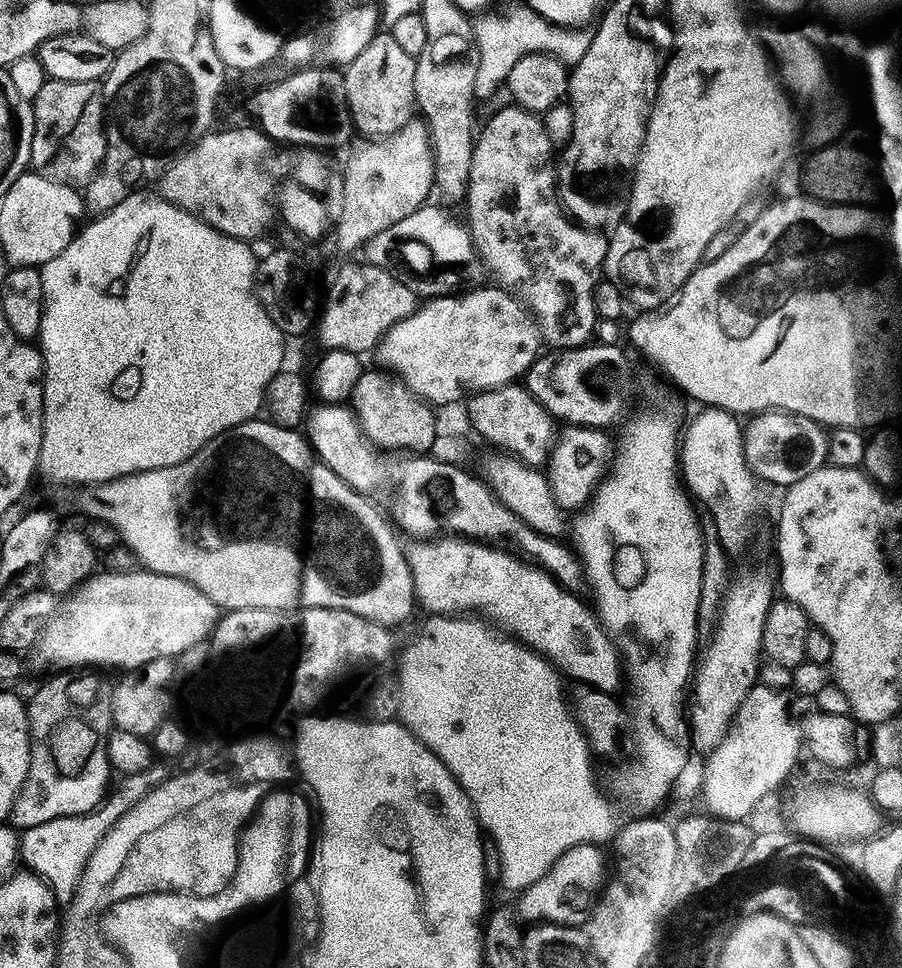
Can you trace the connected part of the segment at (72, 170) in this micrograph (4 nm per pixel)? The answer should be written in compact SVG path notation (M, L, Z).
M45 79L42 90L34 97L36 125L32 143L32 159L43 175L73 186L87 185L96 175L108 149L104 92L105 85L99 80L62 82Z

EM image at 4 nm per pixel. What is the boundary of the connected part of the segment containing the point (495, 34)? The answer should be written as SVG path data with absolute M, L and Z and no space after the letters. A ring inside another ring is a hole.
M521 4L506 14L485 12L473 19L475 42L479 52L478 75L474 78L474 92L477 101L490 99L507 83L514 62L530 53L542 52L558 58L569 68L582 60L592 41L592 32L586 28L564 28L554 24L527 4Z

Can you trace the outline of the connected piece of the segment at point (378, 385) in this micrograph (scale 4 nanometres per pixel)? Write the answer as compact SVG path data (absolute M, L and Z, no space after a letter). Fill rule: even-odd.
M387 370L379 371L361 371L350 397L350 407L356 413L362 434L381 450L427 453L438 433L436 416L432 413L435 411L409 390L399 376Z

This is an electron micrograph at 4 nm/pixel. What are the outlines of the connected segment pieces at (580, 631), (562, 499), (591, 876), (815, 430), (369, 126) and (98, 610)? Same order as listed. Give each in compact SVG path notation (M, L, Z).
M441 534L431 538L416 538L407 545L406 555L408 557L408 565L412 571L412 577L416 583L416 598L421 605L424 604L432 614L479 614L483 619L491 622L493 625L499 626L507 635L517 639L522 644L533 648L540 655L545 656L547 660L556 665L557 669L569 681L579 682L581 684L589 684L592 688L597 688L603 692L611 692L613 694L619 693L621 684L622 688L622 661L620 652L616 648L616 644L612 641L608 631L604 629L604 625L600 622L600 617L596 615L595 611L587 603L583 604L579 599L581 598L577 593L568 592L552 575L550 575L545 568L541 568L535 562L529 562L527 559L521 558L519 555L513 554L511 551L505 550L500 546L493 546L487 542L478 540L469 540L467 536L450 536Z
M564 424L555 433L552 451L548 454L546 475L548 485L554 494L554 502L572 514L583 509L592 499L610 464L610 436L599 428L583 428L580 424Z
M598 844L574 846L566 850L566 854L562 854L562 858L558 858L558 862L554 862L554 866L550 866L550 870L546 870L546 874L542 874L538 882L534 882L534 886L519 893L519 919L524 922L532 920L528 922L565 924L571 928L587 925L599 901L600 893L604 891L605 883L605 849Z
M769 410L747 417L742 428L742 441L748 469L757 480L768 486L777 484L780 490L806 478L806 474L814 474L814 470L826 464L828 435L825 429L810 418L793 412Z
M379 31L354 58L354 62L348 64L344 70L344 92L347 94L348 112L352 116L355 126L368 138L379 138L396 133L408 123L413 121L416 114L416 95L414 94L414 70L416 69L416 59L402 46L395 42L389 31Z
M138 568L136 572L96 572L59 603L55 615L37 640L34 654L37 654L42 665L50 666L58 672L102 666L134 672L152 661L185 655L215 631L219 617L220 609L213 600L184 579L145 568Z

